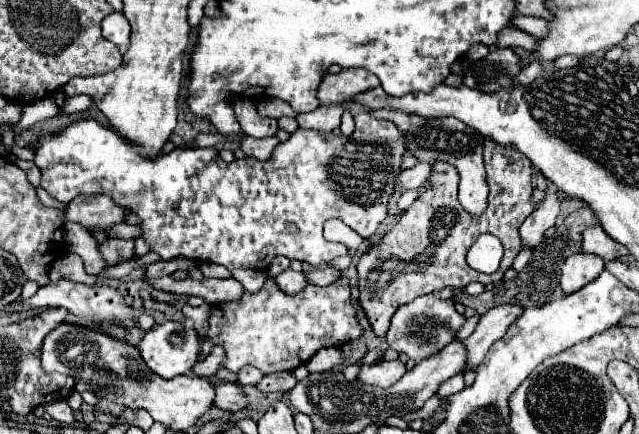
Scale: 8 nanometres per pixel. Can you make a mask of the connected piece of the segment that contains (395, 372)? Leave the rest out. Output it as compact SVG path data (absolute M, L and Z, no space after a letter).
M385 360L381 364L371 364L371 366L363 366L357 380L361 384L369 384L369 386L379 386L379 388L387 388L393 386L401 376L405 374L405 364L401 360Z

